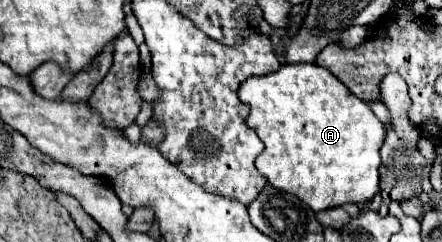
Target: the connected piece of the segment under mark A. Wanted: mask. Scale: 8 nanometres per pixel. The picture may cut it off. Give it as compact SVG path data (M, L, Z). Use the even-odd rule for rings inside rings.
M284 64L268 76L248 78L240 84L238 96L250 104L246 124L264 142L264 152L256 158L256 168L268 182L284 192L298 196L314 212L346 202L366 204L380 190L380 146L386 138L384 124L374 116L370 106L356 98L334 74L316 64Z

